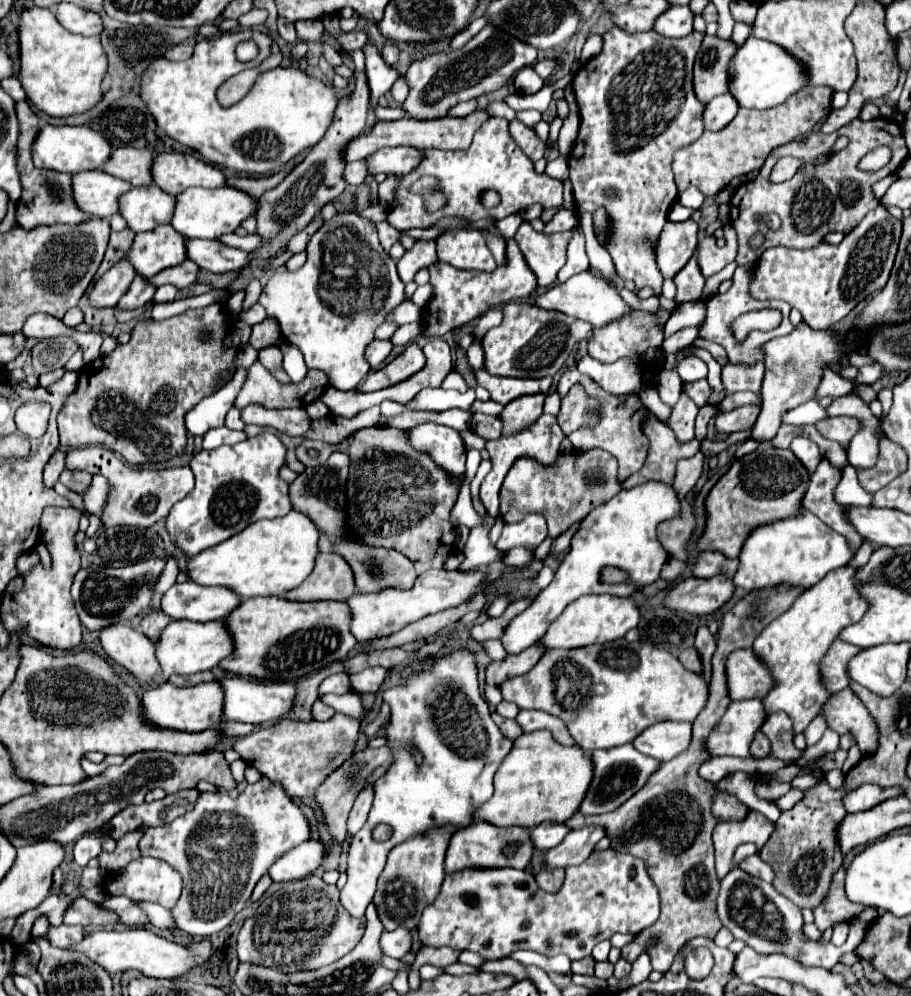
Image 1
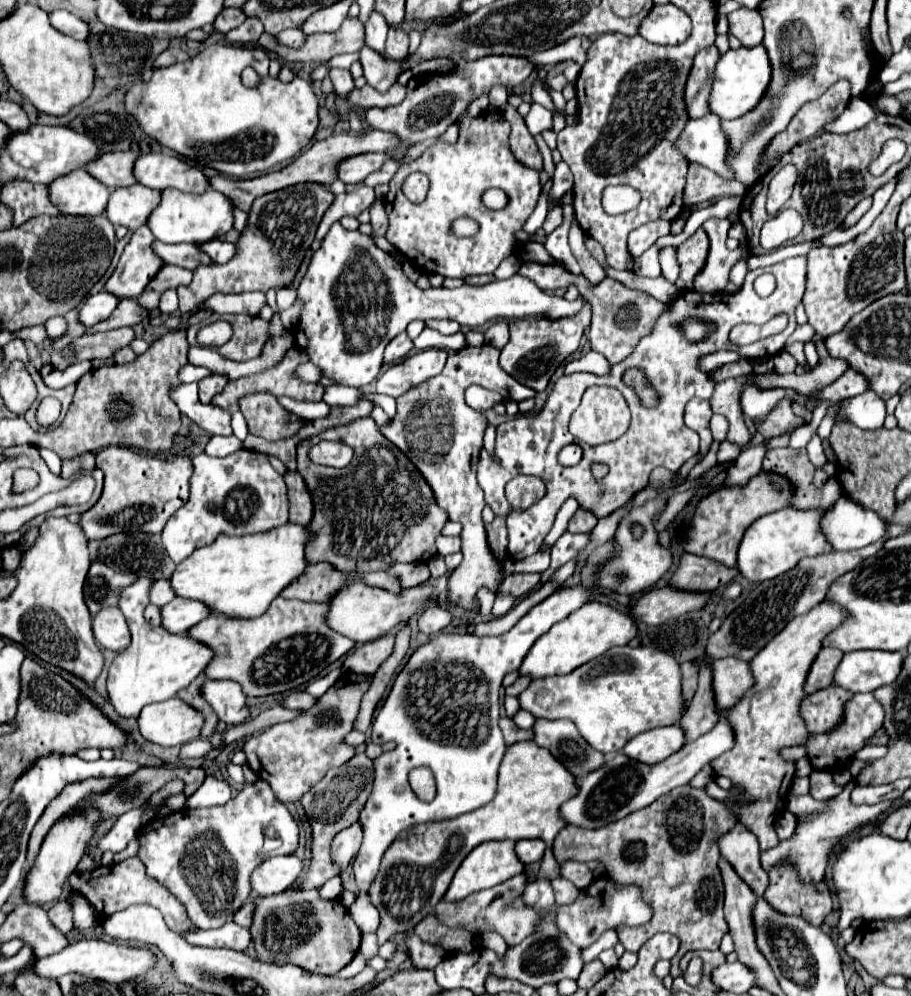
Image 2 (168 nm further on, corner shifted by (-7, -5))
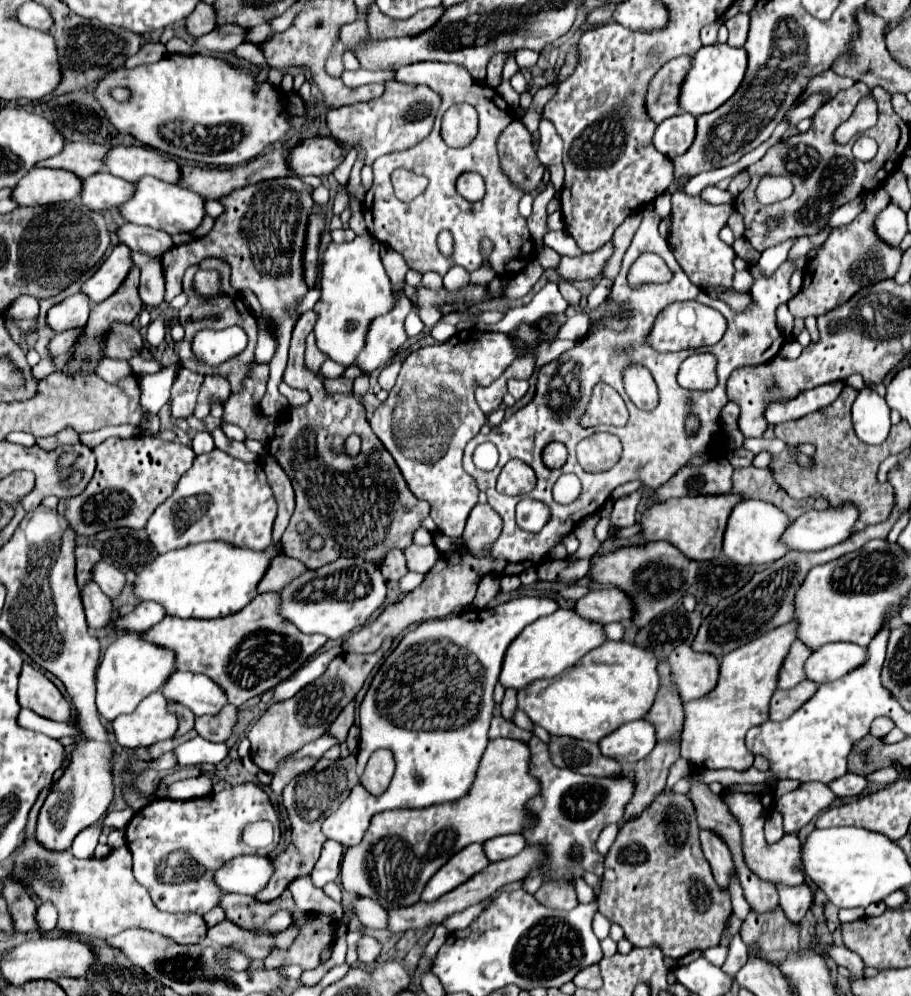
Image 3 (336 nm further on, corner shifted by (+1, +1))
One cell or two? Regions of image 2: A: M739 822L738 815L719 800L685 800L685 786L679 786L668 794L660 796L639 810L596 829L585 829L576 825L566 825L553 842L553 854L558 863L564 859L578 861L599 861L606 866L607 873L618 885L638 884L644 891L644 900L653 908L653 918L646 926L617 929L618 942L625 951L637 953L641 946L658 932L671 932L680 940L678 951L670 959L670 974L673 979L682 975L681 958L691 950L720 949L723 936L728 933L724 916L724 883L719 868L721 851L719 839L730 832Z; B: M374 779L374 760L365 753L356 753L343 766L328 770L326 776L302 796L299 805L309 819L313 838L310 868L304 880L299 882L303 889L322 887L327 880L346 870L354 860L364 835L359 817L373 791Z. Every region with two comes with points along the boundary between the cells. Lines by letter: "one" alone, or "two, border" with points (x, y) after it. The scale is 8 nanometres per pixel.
A: one
B: two, border (358, 821), (354, 821), (345, 827), (331, 843), (331, 857), (342, 870)

